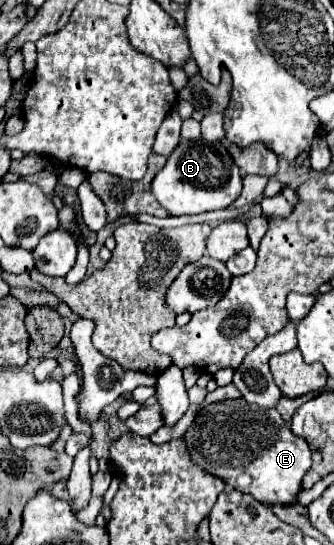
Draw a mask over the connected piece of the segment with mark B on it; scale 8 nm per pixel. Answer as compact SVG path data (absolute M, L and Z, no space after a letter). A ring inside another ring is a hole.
M204 138L182 140L152 182L152 192L156 200L172 216L202 214L208 210L228 208L240 196L240 190L242 176L228 150L220 142L208 142Z

